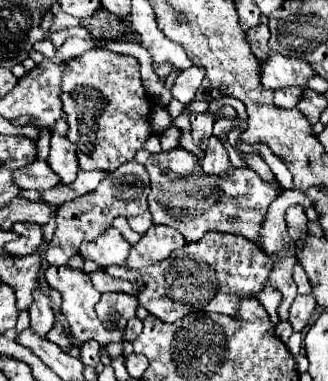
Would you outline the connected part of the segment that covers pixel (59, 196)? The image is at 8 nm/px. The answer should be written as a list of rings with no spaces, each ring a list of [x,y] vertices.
[[[58,183],[56,187],[52,187],[52,189],[48,189],[48,191],[42,191],[40,193],[40,197],[46,201],[46,203],[50,203],[50,205],[62,205],[62,203],[66,203],[66,183]]]

